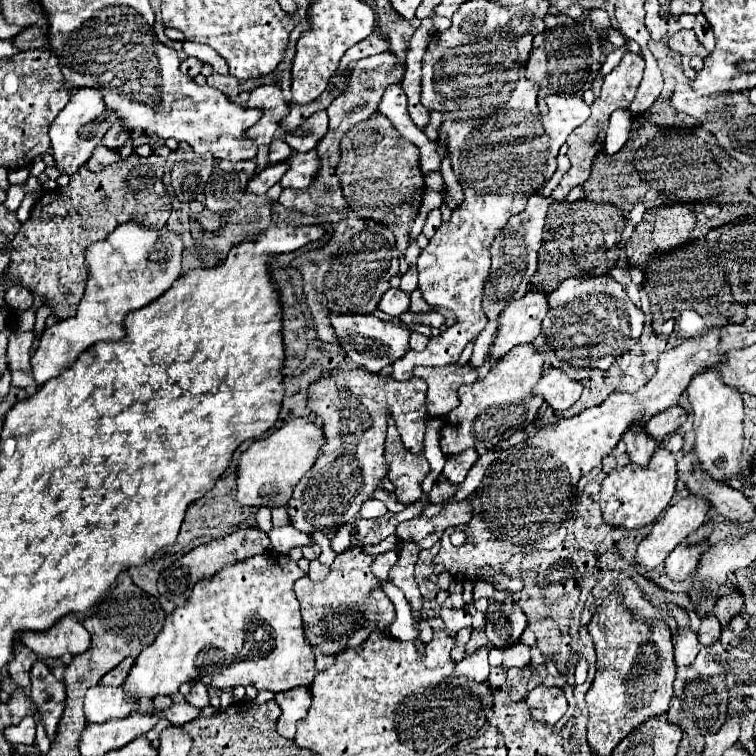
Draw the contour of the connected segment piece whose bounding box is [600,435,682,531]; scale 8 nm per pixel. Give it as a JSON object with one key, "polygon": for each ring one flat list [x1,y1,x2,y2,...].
{"polygon":[[672,435,666,445,660,445,650,459,648,467,640,465,626,465,620,469,614,469,608,473,608,477,602,481,602,491,600,491,600,507,604,521,610,527,622,527,626,531,640,529,644,525,654,523,660,513,670,505,670,499,674,495,674,485,676,485,676,453,682,447,682,437]]}

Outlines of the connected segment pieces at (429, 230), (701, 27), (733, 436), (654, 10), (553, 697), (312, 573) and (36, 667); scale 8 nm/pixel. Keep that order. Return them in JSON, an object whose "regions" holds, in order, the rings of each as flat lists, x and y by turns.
{"regions":[[[432,209,430,213,428,213,428,217,426,217,426,223,424,223,424,235,430,239,432,235,434,235,434,231,440,227,440,209]],[[702,13,696,15,696,23,694,23,694,33,696,33,696,39,698,43,706,49,706,51,712,51,714,49,714,35,712,35,712,29,706,21,706,17]],[[714,369,694,375,686,393,690,397,692,413,694,413,694,435,696,435,694,453,700,461,700,469,722,485,726,485,732,479,740,479,742,477,740,459,742,459,742,441,744,441,742,435,744,409,742,409,740,393,736,389,726,387]],[[646,5,646,27,652,39,662,39,666,35,668,25,660,13,660,5]],[[538,685,536,689,532,689,526,697,526,703,532,719,546,725,554,725,556,721,560,721,568,709,564,691,558,687,546,687,546,685]],[[314,559,314,561,310,561,310,571,308,571,308,577,312,579,312,581,324,581,324,577,328,575,328,567,324,567,318,559]],[[40,659,32,665,30,677,32,677,30,699,36,705,40,723,44,725,48,739,54,741,56,727,58,727,58,721,64,711,64,699,66,699,64,683,56,681,56,677,50,673,46,663]]]}

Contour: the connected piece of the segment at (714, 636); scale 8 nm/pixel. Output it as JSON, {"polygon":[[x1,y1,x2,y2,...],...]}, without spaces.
{"polygon":[[714,615,704,617,702,625,700,625,700,631,698,631,698,641,704,647,708,647,708,645,712,645,712,643,716,643,720,639,720,631,722,631,722,627,720,627,720,623,718,623,718,619]]}

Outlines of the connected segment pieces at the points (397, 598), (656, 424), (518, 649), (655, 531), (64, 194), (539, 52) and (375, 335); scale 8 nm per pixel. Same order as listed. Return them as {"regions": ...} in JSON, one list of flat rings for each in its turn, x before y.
{"regions":[[[380,581,380,585,396,607,396,619,390,625,390,635,398,641,412,641,414,637,420,635,420,639,424,639,428,643,432,639,433,631,424,619,420,619,420,623,414,625,414,619,410,615,410,607,408,607,404,593,396,585,392,585,390,581]],[[678,405,654,415,650,421,644,423,644,433,654,437,656,441,662,441,666,435,670,435,674,429,678,429,686,421,686,411]],[[516,643,516,645,510,645,510,647,502,649,502,655,504,655,502,667,506,667,506,669,530,665,530,647,526,647,522,643]],[[700,497,682,499,676,505,670,505,654,523,648,537,636,547,636,565,648,571,660,565,682,539,706,521,708,509,710,503]],[[132,153,98,173,82,167,70,175,68,187,44,191,30,219,22,223,16,237,2,249,10,255,4,277,24,285,32,295,42,295,44,305,52,309,56,319,74,317,86,287,86,247,104,239,122,223,138,221,148,229,162,229,168,221,172,205,162,183,164,161,164,157,140,157]],[[546,15,544,17,546,29,534,37,532,53,528,57,528,63,524,67,528,81,534,81,540,87,538,93,538,109,544,115,548,111,546,107,546,97,548,95,560,95,560,97,570,97,580,93,590,77,590,49,588,49,588,37,584,33,584,27,570,19,568,15]],[[328,313,328,319,334,327,334,333,340,341,340,347,344,349,344,353,360,367,368,369,370,373,378,373,382,367,392,365,392,361,396,361,398,357,402,357,406,353,408,347,408,337,410,337,410,329,404,325,392,325,386,323,378,317,374,317,372,313,368,315,338,315,338,313]]]}

